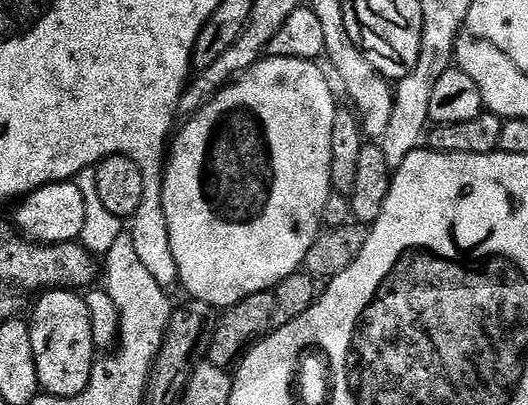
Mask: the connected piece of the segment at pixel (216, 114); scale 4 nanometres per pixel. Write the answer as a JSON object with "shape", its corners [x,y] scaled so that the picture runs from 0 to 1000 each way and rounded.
{"shape":[[[511,138],[498,143],[458,180],[449,198],[419,217],[375,277],[350,299],[352,309],[335,319],[318,365],[318,393],[311,407],[303,491],[316,538],[318,588],[326,637],[337,659],[339,704],[352,709],[352,731],[398,751],[409,765],[426,765],[447,746],[487,721],[511,721],[527,709],[538,686],[566,669],[578,654],[583,617],[612,570],[610,531],[614,506],[627,479],[625,422],[629,420],[629,301],[636,291],[642,259],[633,257],[633,227],[617,200],[614,180],[593,148],[566,148],[561,138]]]}

